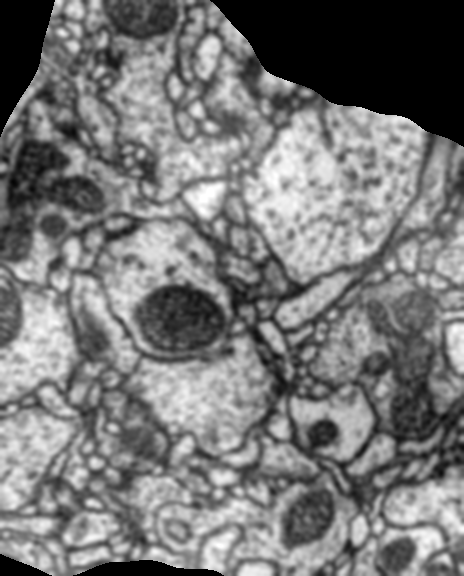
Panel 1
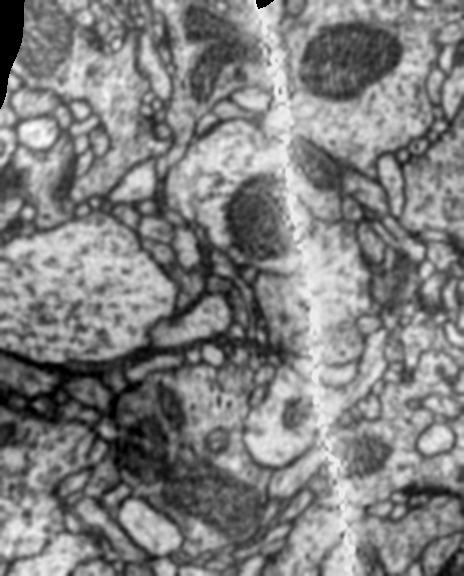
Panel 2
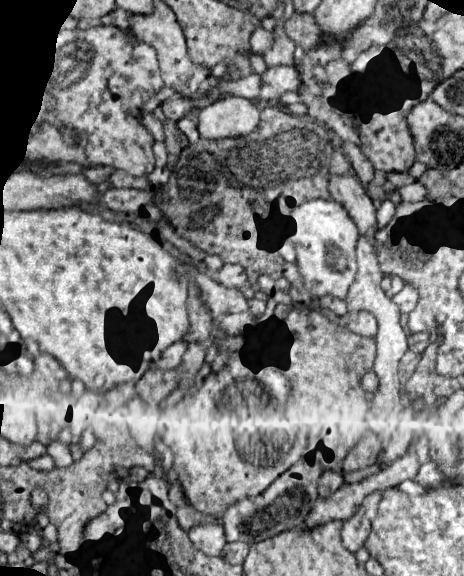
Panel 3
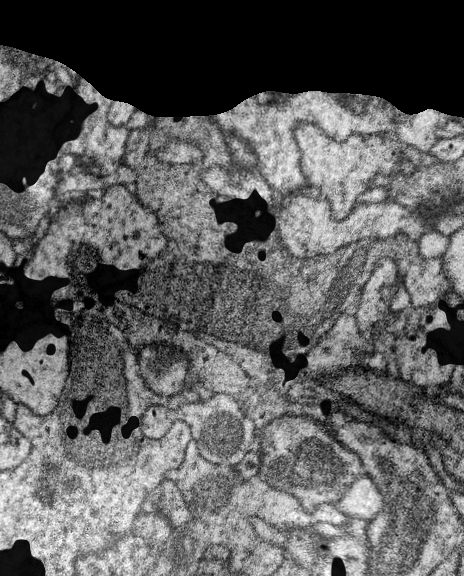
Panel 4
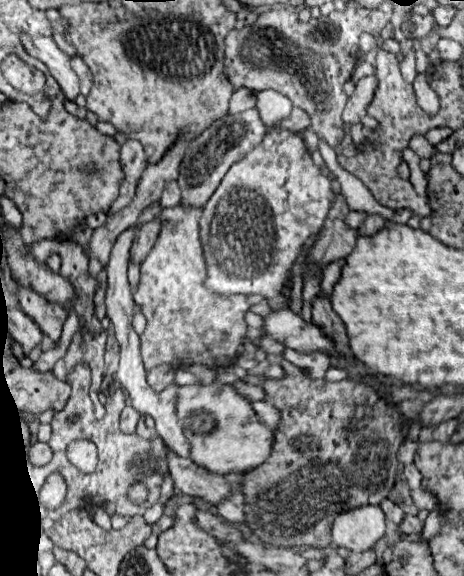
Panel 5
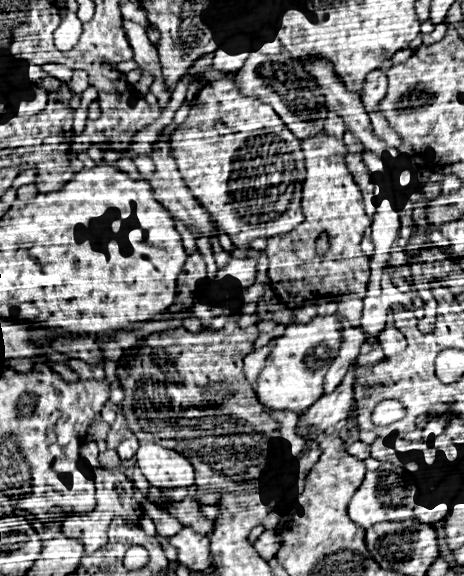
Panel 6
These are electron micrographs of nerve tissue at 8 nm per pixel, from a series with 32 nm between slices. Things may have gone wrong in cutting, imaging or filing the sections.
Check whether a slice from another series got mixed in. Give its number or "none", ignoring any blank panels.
4

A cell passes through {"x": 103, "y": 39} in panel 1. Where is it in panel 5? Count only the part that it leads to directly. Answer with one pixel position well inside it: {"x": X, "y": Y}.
{"x": 450, "y": 50}

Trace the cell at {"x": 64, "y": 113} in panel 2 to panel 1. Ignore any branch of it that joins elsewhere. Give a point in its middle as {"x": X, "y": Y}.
{"x": 195, "y": 29}

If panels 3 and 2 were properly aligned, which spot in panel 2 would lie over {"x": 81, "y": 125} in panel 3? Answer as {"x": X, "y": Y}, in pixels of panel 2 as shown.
{"x": 5, "y": 451}

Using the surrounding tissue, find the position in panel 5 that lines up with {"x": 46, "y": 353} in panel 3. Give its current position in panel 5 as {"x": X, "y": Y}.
{"x": 455, "y": 245}

